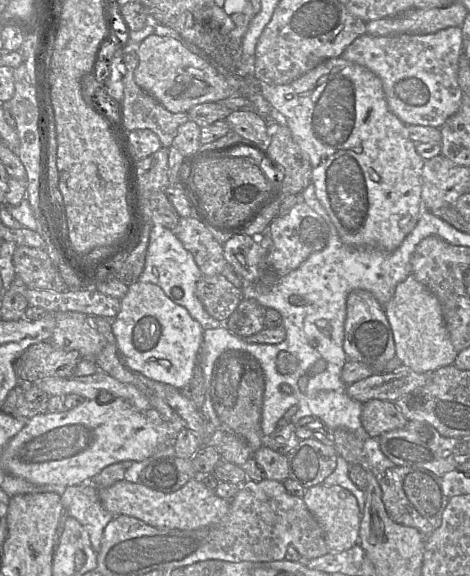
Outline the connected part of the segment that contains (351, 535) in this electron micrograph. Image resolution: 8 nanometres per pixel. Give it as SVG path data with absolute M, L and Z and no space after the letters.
M318 484L306 488L302 499L321 525L326 545L331 553L341 552L359 544L361 513L356 498L349 490L338 485Z

